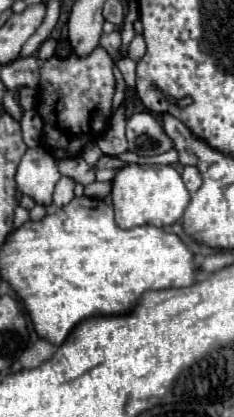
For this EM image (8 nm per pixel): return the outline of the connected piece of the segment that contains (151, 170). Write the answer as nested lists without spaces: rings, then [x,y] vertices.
[[[130,164],[116,172],[112,180],[112,204],[116,222],[122,228],[134,226],[170,226],[178,222],[190,204],[190,192],[186,190],[182,176],[172,166],[162,164]]]

